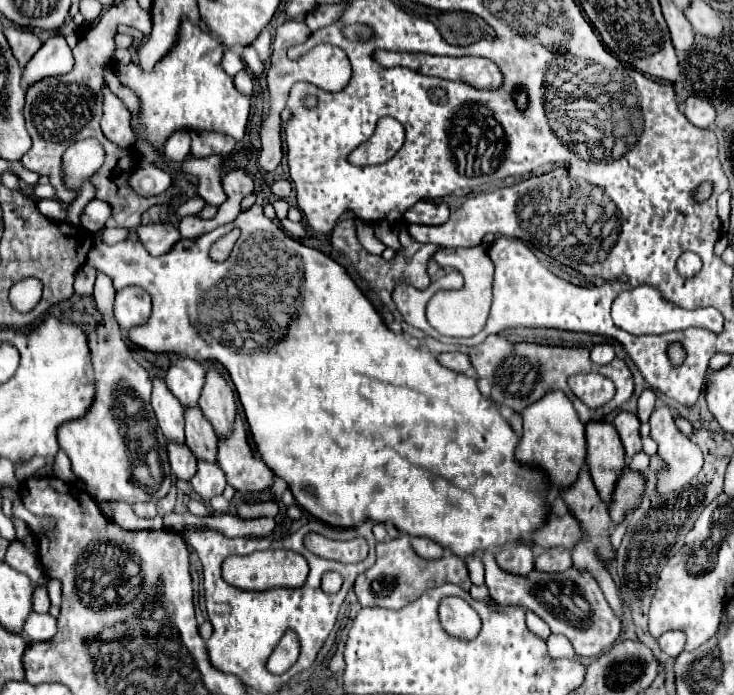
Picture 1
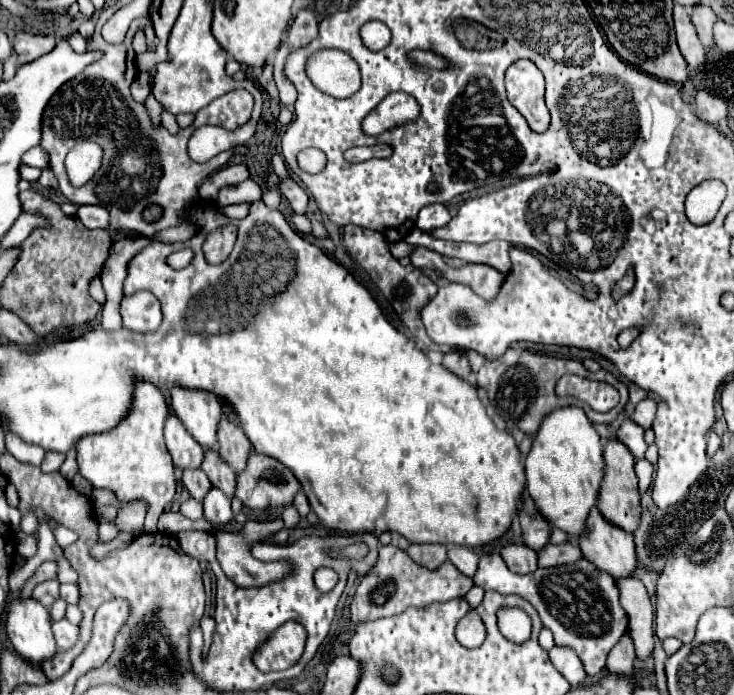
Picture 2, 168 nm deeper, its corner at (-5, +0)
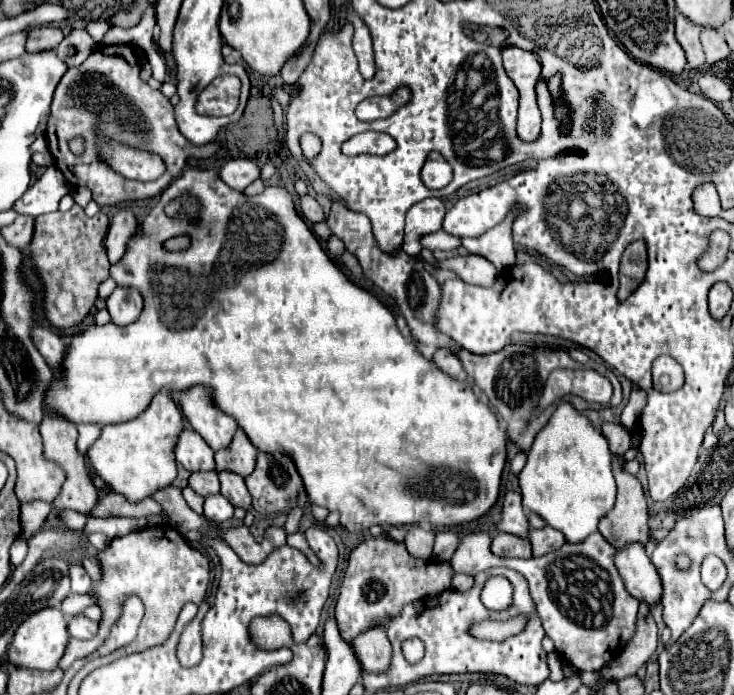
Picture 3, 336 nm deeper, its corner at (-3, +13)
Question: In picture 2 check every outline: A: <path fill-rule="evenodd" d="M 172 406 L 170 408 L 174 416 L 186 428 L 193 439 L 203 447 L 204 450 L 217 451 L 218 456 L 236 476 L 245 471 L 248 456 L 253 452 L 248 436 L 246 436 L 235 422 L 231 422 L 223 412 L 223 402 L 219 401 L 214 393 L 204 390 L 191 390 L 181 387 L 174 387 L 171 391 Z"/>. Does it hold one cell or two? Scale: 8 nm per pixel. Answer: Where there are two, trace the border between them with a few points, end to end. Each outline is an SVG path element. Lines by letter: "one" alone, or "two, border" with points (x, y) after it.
A: two, border (224, 413), (219, 420), (217, 429), (217, 450)

